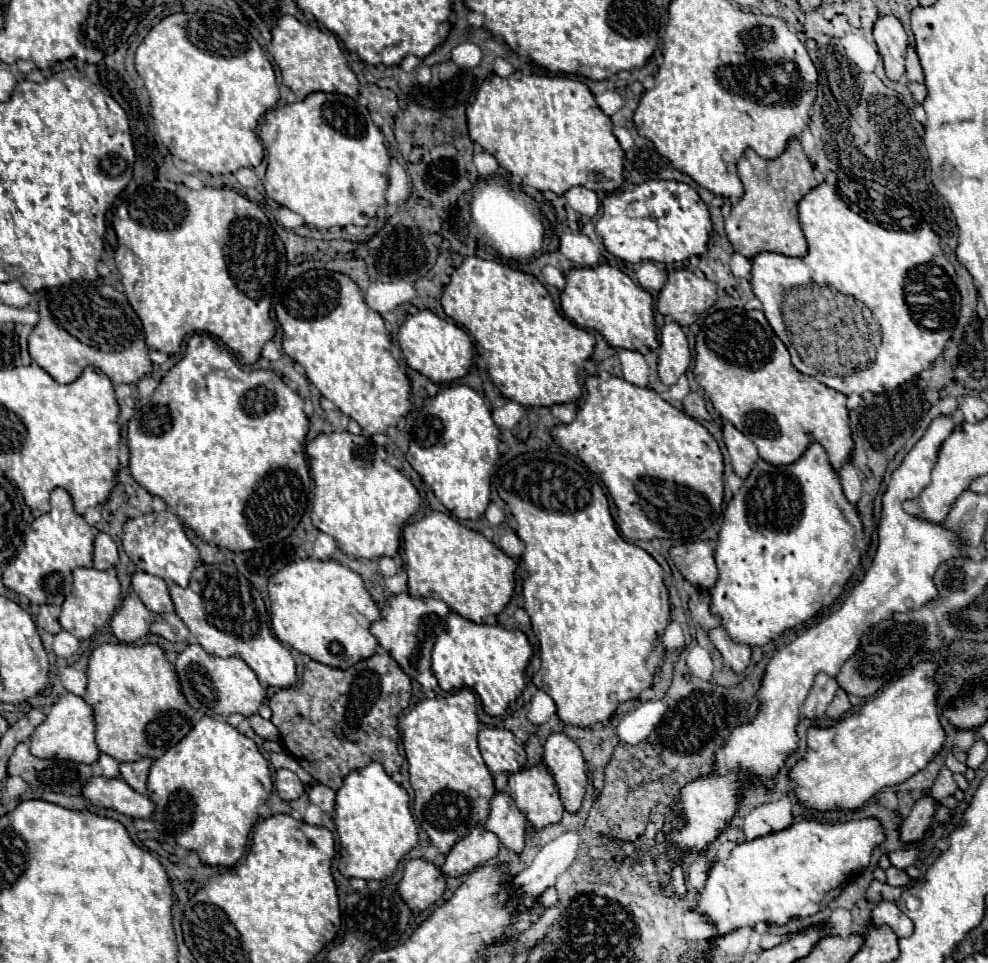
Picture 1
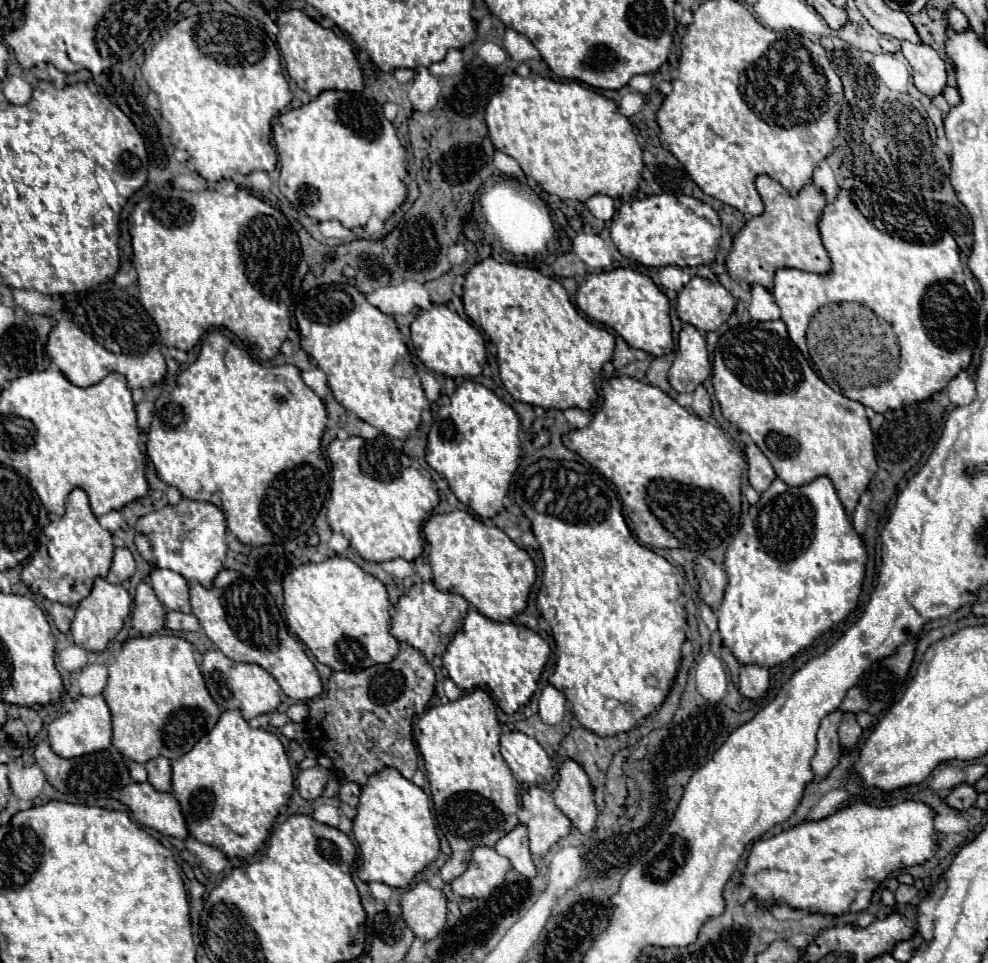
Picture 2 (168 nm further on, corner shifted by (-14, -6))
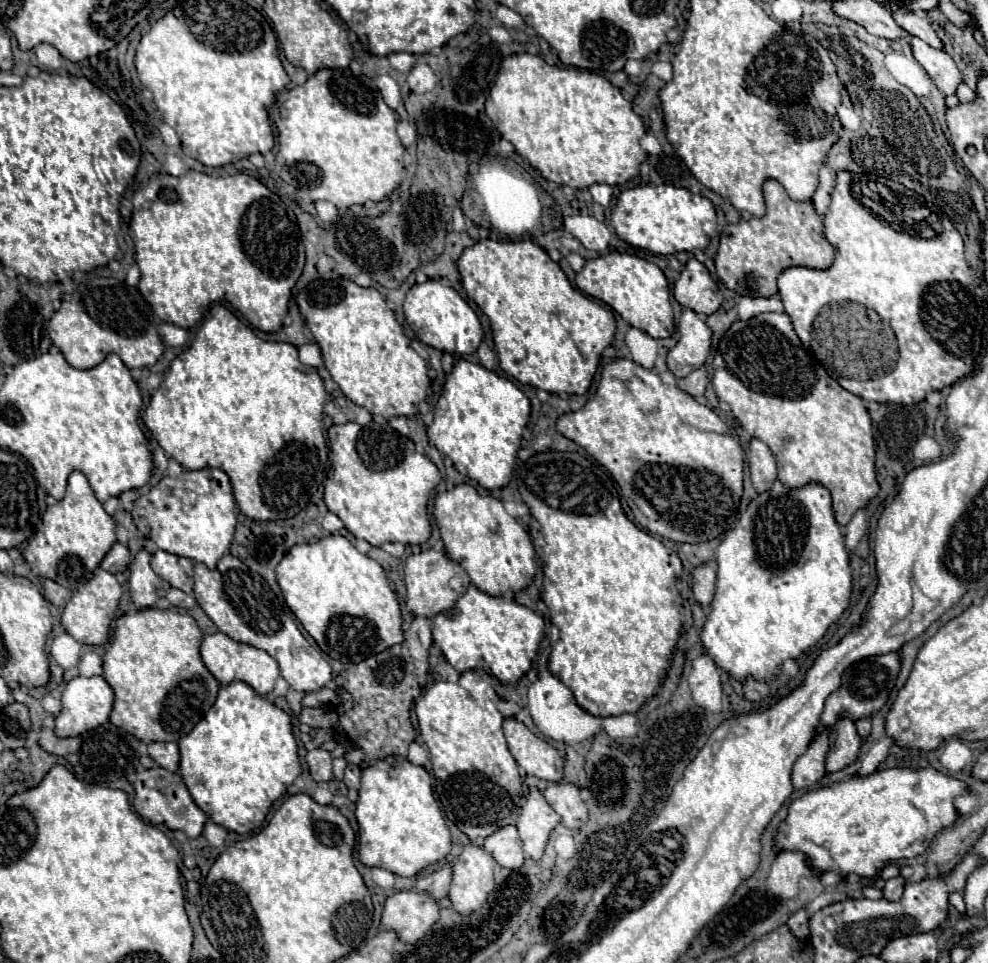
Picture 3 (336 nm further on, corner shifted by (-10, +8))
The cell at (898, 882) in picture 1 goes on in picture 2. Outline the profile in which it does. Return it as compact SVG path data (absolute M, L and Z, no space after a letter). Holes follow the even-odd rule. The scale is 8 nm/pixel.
M900 885L894 893L896 905L908 905L918 895L918 889L914 885Z

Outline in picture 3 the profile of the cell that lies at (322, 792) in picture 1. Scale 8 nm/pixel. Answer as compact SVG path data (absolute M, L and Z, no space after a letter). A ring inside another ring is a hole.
M348 765L348 767L346 767L344 783L346 783L348 789L358 791L358 787L360 787L360 773L362 773L362 769L360 769L358 765Z

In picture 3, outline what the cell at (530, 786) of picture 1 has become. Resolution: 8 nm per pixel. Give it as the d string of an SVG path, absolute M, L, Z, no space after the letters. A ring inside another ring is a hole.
M530 787L530 793L522 807L522 817L516 823L522 843L524 843L526 857L536 859L536 861L542 857L550 831L560 821L562 819L558 817L558 813L554 813L554 809L542 797L542 791L536 787Z

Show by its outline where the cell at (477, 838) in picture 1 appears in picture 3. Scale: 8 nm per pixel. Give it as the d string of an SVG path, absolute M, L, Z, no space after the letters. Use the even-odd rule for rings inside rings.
M466 845L454 863L454 877L450 885L452 907L462 913L474 913L482 907L490 891L494 889L494 857L480 845Z

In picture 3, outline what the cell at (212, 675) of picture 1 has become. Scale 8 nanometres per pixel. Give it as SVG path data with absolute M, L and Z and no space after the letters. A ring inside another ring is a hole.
M214 633L214 635L204 637L202 647L200 647L200 653L202 653L204 665L208 667L208 671L214 675L214 679L216 679L220 685L230 685L230 683L234 683L234 681L242 681L242 683L250 685L260 697L268 695L268 693L274 689L276 679L280 677L278 663L276 663L266 651L256 649L256 647L252 647L252 645L236 643L236 641L232 641L232 639L230 639L228 635L224 635L224 633Z

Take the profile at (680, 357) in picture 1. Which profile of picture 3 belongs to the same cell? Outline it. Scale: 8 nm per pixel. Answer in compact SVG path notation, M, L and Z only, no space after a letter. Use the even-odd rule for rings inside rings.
M686 309L682 313L678 329L680 339L676 347L668 351L666 363L668 369L680 379L704 365L712 347L712 331L692 309Z

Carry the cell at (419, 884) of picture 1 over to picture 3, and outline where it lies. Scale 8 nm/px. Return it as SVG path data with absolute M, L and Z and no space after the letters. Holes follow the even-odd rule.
M416 889L396 891L386 899L382 927L396 929L402 941L414 943L438 921L438 909L438 901L430 893L418 893Z

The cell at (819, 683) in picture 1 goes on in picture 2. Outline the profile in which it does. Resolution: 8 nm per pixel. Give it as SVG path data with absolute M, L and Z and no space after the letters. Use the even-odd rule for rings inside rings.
M834 711L830 713L820 729L818 729L818 751L812 759L812 773L814 773L814 781L822 781L826 779L826 775L838 765L838 757L840 757L840 743L838 743L838 723L842 721L842 713Z

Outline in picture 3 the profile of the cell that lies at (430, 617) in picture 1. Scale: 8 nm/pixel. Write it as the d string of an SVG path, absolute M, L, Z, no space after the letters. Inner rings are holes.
M424 551L410 555L404 565L404 585L406 585L406 609L414 617L436 617L438 613L446 613L446 609L452 609L458 601L458 597L470 587L470 579L466 571L450 561L444 551ZM452 579L452 589L450 589Z

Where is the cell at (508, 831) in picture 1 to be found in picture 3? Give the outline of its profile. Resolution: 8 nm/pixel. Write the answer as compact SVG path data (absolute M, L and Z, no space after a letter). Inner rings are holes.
M506 825L484 839L484 849L506 869L518 869L524 863L522 841L516 825Z

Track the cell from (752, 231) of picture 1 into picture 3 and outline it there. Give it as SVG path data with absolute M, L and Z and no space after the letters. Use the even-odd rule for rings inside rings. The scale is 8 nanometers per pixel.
M766 179L762 189L766 215L726 225L714 259L720 281L728 289L750 297L776 295L776 277L786 267L804 265L812 269L826 269L834 261L834 247L824 237L822 215L816 213L812 201L792 201L776 179Z

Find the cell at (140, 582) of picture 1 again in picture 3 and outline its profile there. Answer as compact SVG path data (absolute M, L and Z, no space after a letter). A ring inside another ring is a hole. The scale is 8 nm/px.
M158 549L152 555L150 565L154 573L158 573L158 577L162 577L170 587L182 589L184 593L192 593L194 581L192 581L192 561L190 559Z

